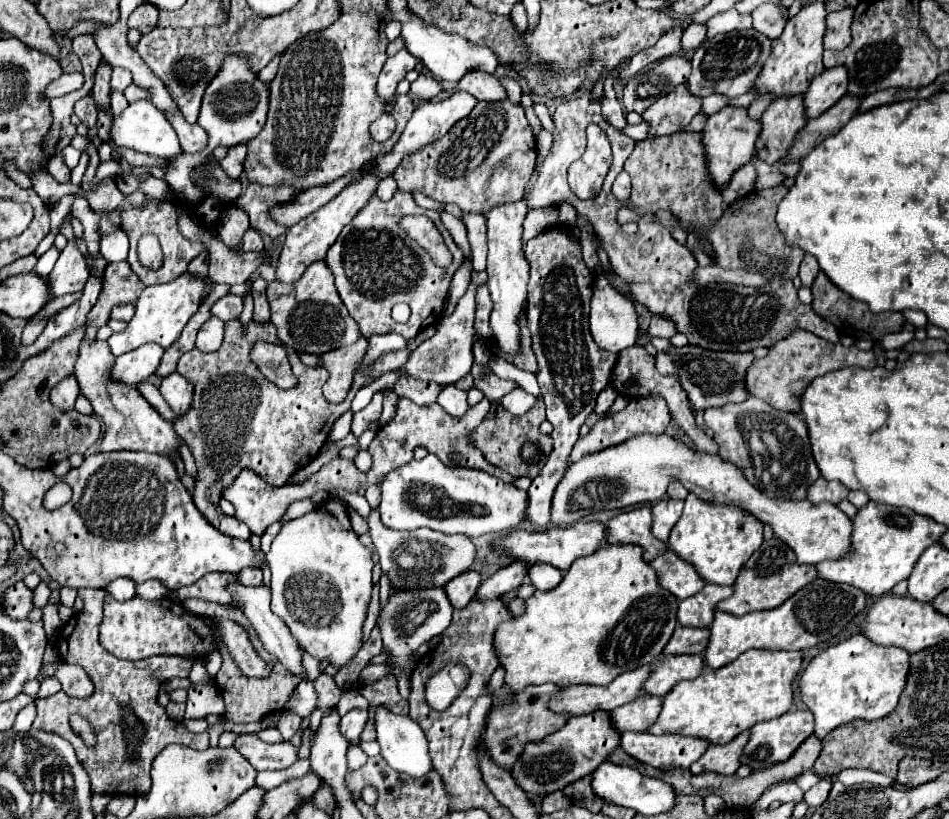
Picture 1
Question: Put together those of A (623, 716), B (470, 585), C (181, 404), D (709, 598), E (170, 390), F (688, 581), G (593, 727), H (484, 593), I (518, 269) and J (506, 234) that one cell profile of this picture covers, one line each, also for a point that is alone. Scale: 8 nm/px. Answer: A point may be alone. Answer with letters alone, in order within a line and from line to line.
A
B
C E
D
F
G
H
I J

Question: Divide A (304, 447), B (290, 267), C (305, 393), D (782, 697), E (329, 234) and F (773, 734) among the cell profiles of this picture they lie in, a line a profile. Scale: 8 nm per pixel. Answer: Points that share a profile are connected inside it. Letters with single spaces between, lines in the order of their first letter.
A C
B E
D
F

